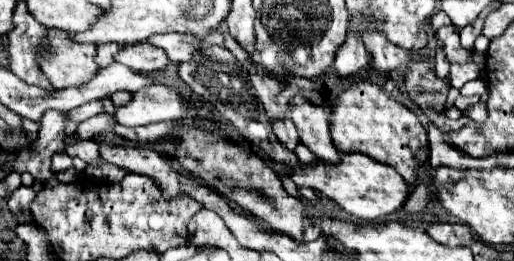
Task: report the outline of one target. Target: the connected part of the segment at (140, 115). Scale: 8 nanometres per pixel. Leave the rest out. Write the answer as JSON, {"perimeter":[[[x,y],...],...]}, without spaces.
{"perimeter":[[[150,85],[132,93],[132,101],[118,107],[114,119],[126,127],[148,125],[156,121],[182,119],[188,113],[188,105],[182,101],[178,91],[164,85]]]}

